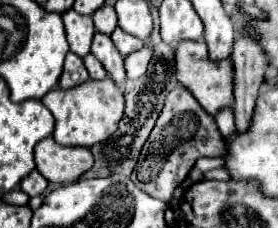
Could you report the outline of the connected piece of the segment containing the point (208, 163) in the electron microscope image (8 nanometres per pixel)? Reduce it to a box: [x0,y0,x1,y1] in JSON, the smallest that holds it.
[194,158,224,172]

